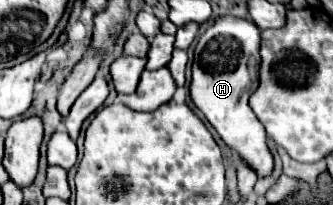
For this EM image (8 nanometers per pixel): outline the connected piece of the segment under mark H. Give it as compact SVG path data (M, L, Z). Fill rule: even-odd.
M222 16L216 18L214 26L210 26L198 40L196 52L194 52L194 64L192 64L192 82L190 82L190 96L196 104L196 108L206 116L206 120L214 126L214 130L220 134L220 138L234 148L248 166L256 170L258 176L268 176L272 172L274 160L266 146L266 130L252 112L248 98L258 86L258 68L260 68L260 28L246 18L236 16Z

